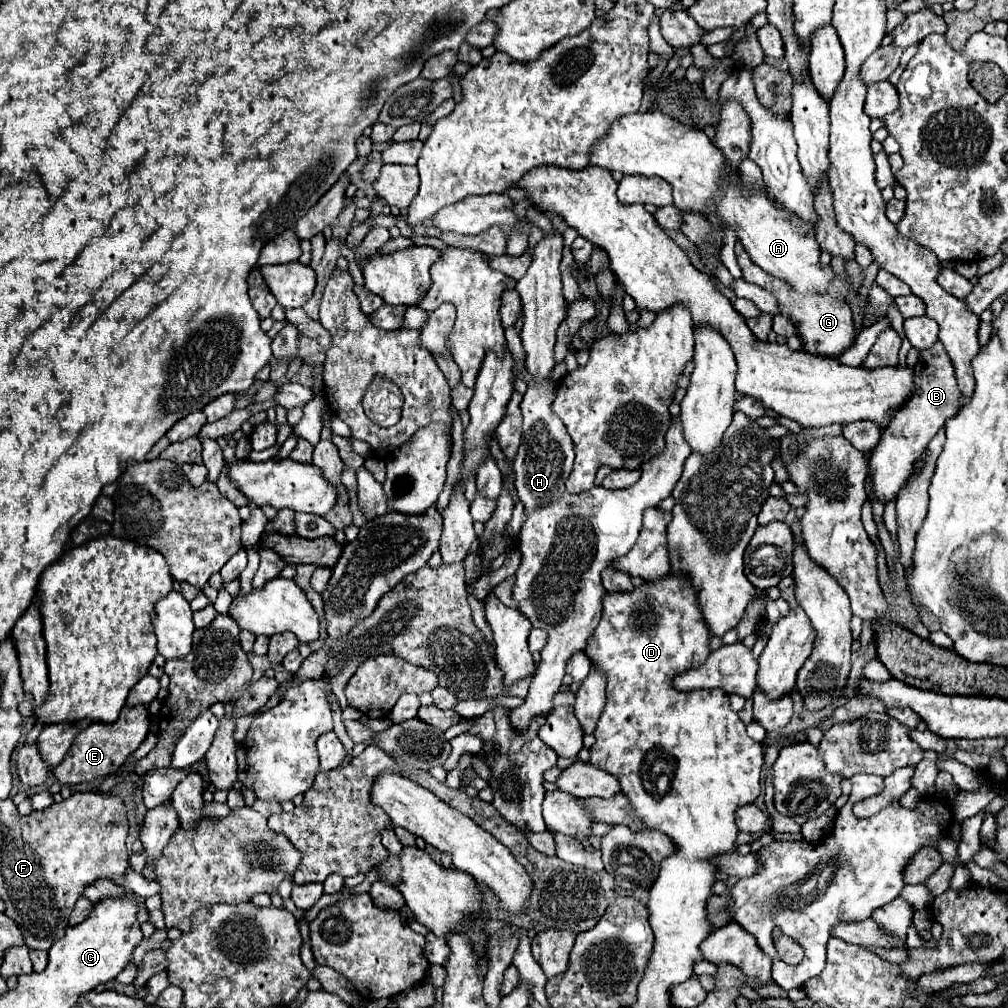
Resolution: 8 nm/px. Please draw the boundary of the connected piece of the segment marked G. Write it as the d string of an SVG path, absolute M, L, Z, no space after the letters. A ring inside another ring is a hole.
M737 242L735 246L735 254L737 254L737 262L743 270L743 278L751 284L757 284L765 290L769 290L781 306L781 316L787 316L795 322L797 326L797 334L803 340L803 350L809 354L821 354L821 356L837 356L841 352L845 352L853 342L855 342L855 328L853 328L853 318L851 318L851 308L841 302L841 298L833 298L829 294L813 294L813 296L803 296L797 290L793 290L785 280L773 278L771 274L767 274L765 270L761 270L757 264L751 262L749 254L745 252L745 248L741 246L741 242Z

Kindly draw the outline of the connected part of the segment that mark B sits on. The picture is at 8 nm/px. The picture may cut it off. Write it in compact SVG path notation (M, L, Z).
M937 342L933 348L919 352L919 362L915 364L915 390L909 396L909 402L905 402L895 416L891 418L887 430L883 432L877 448L871 454L871 480L875 494L887 502L897 496L897 492L905 486L909 476L913 474L915 460L925 452L927 442L937 434L937 430L945 424L947 418L957 414L963 394L957 388L955 372L951 358L947 356L941 342Z

